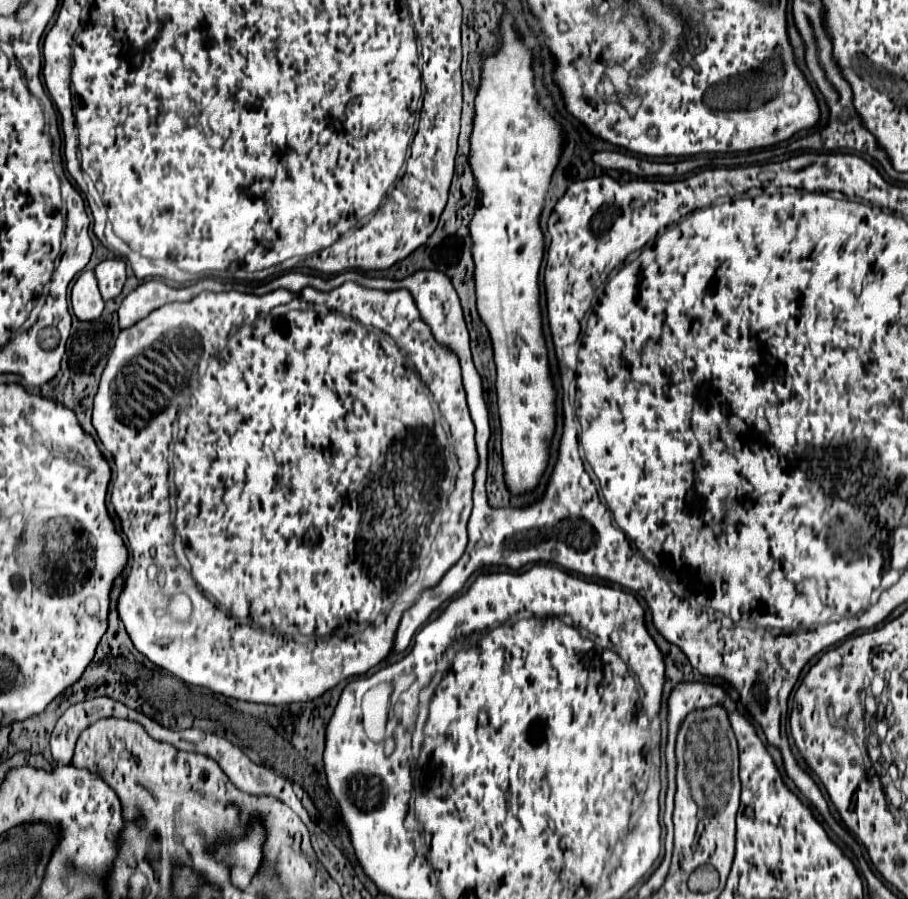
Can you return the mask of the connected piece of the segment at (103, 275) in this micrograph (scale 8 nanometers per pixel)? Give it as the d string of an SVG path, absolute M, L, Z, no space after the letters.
M105 260L95 268L95 276L99 280L99 290L103 300L113 300L121 294L123 284L127 280L125 262L123 260Z

